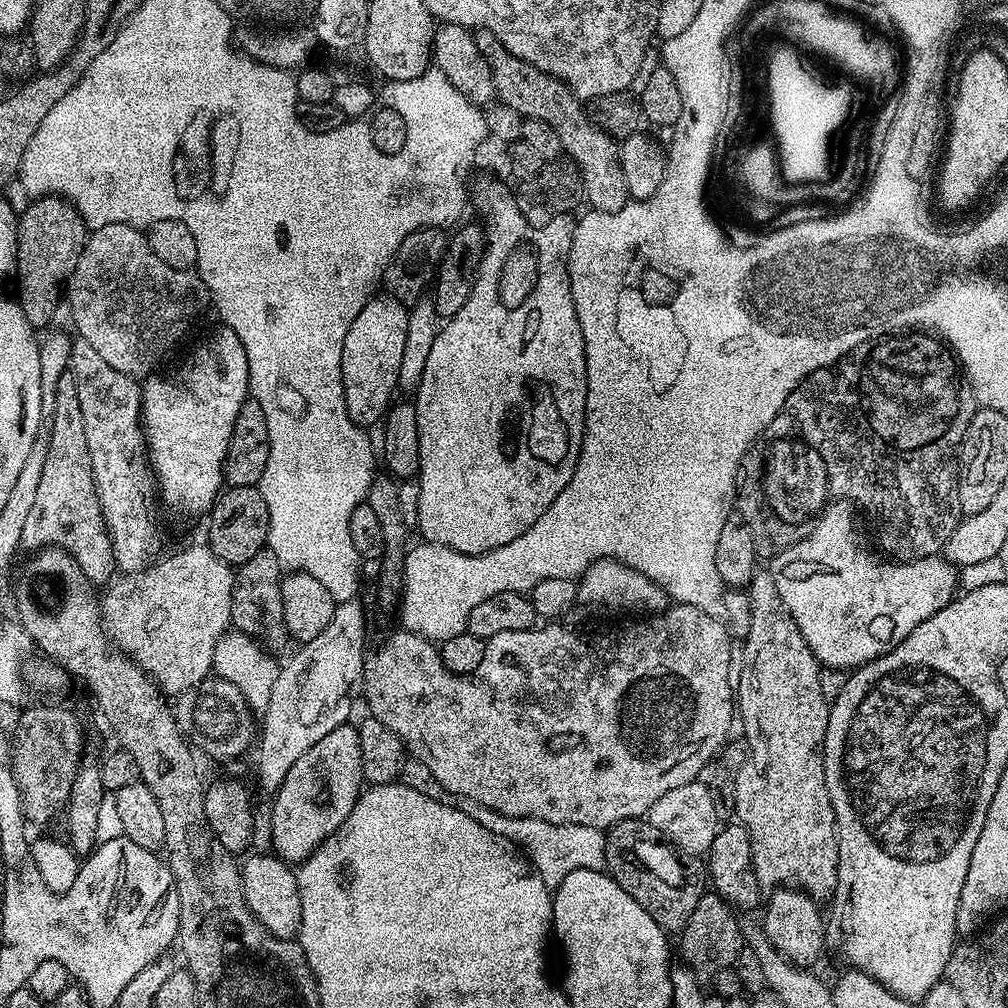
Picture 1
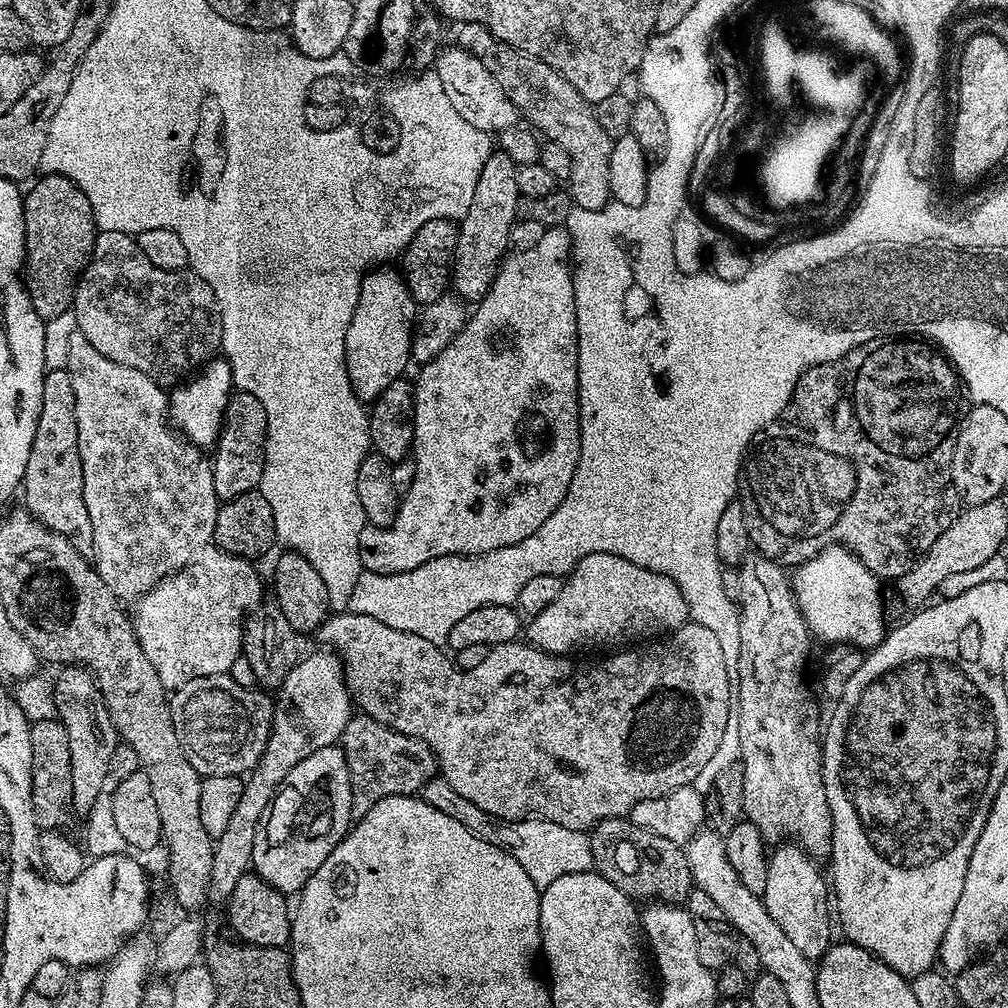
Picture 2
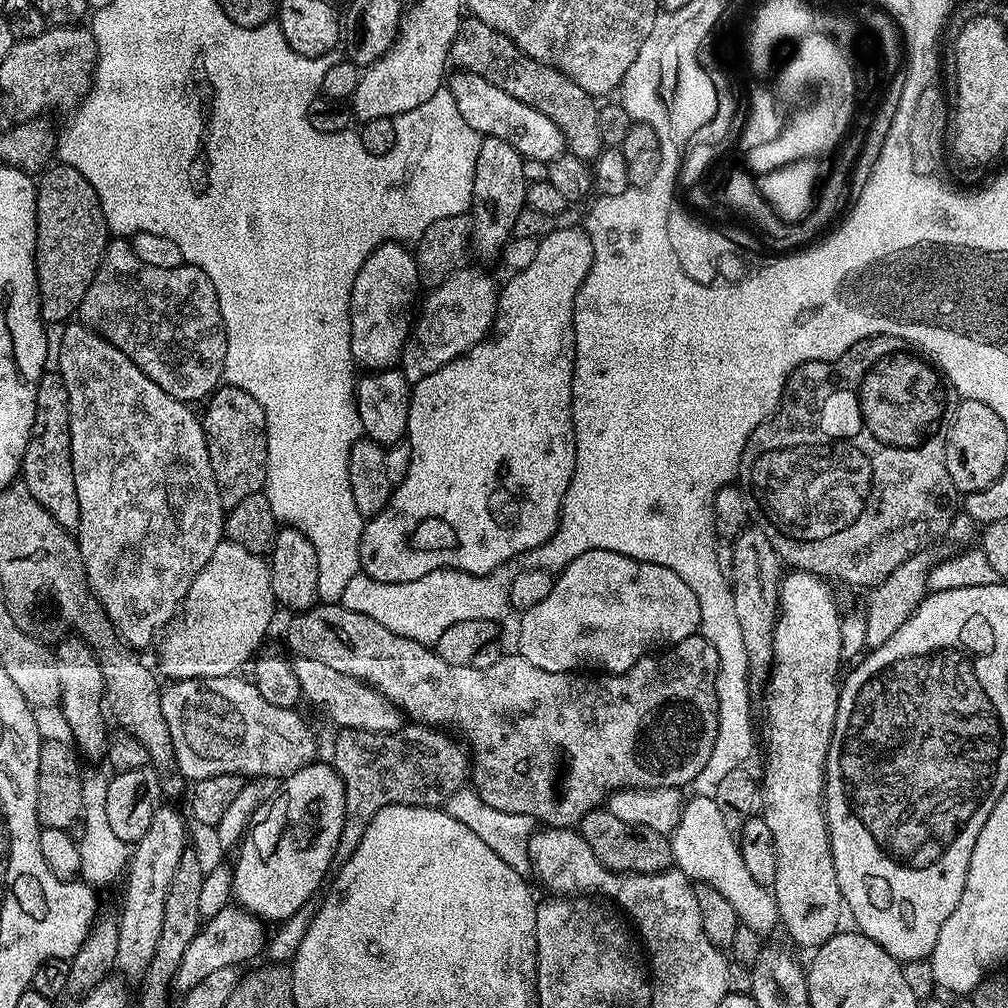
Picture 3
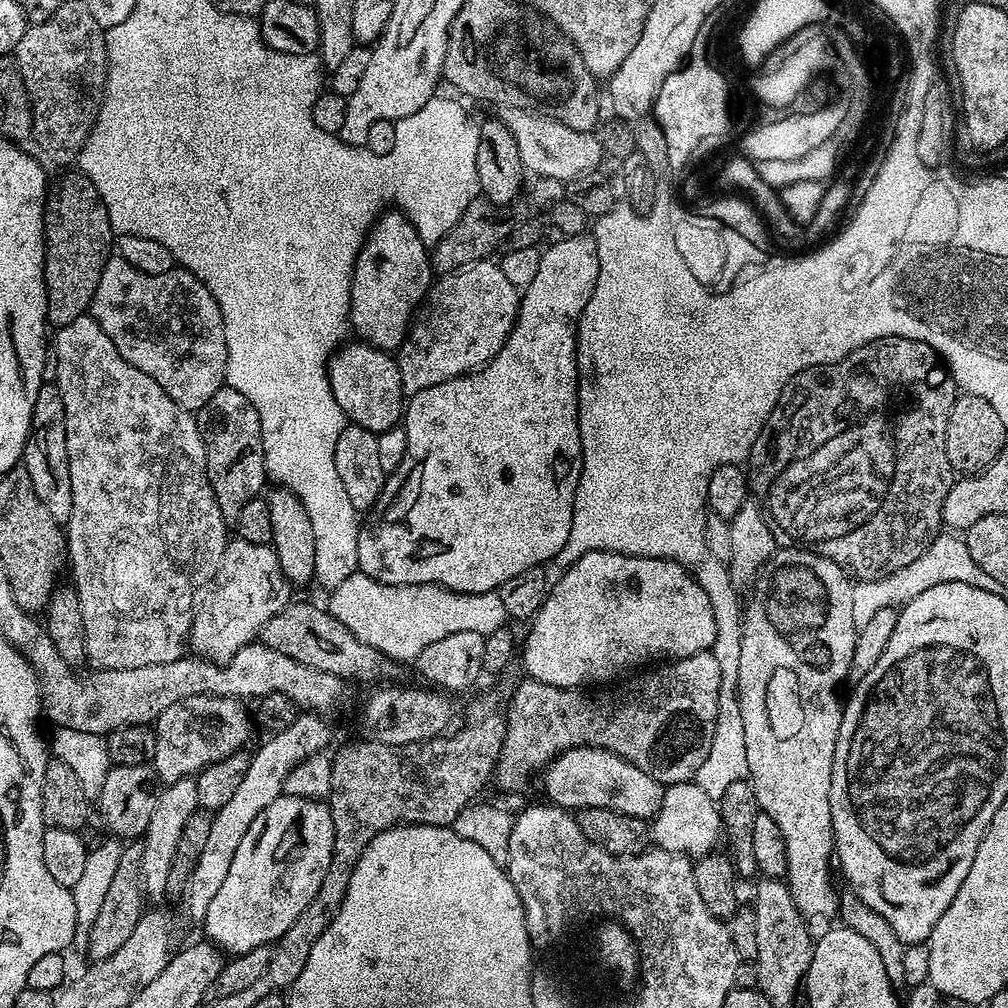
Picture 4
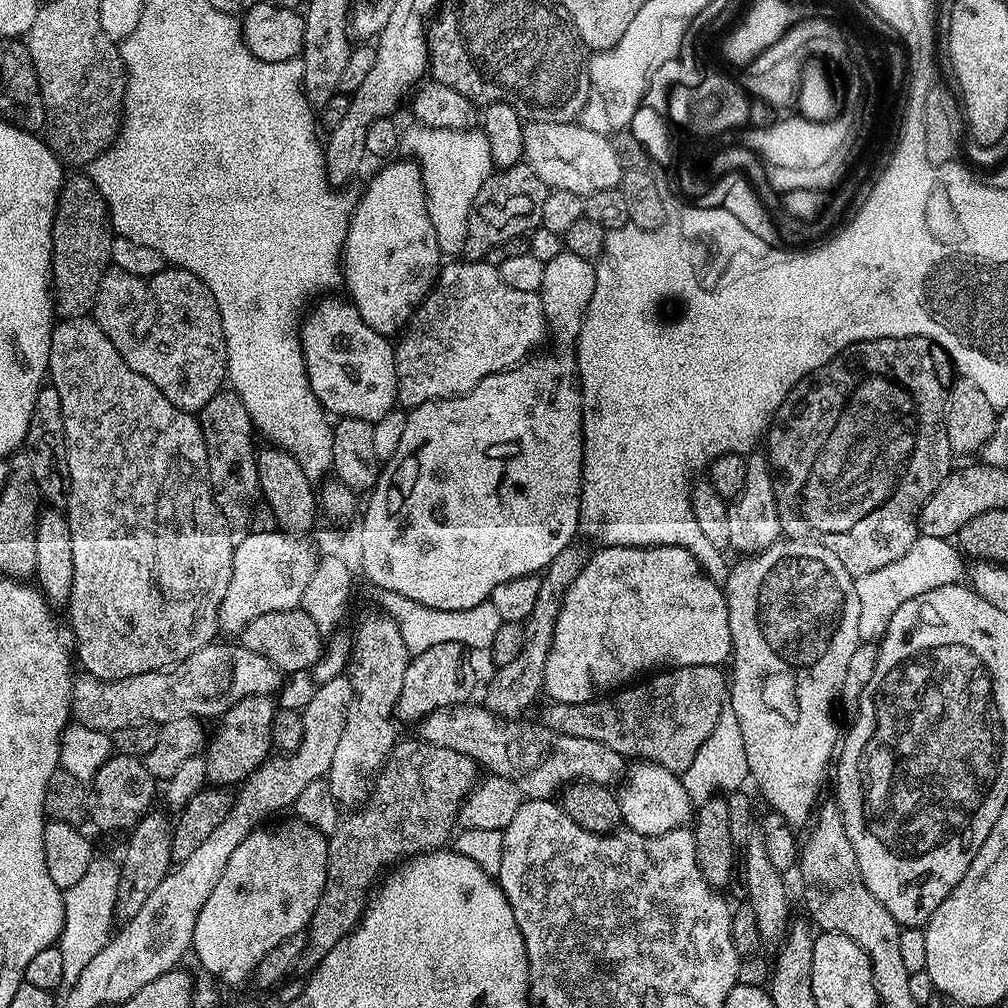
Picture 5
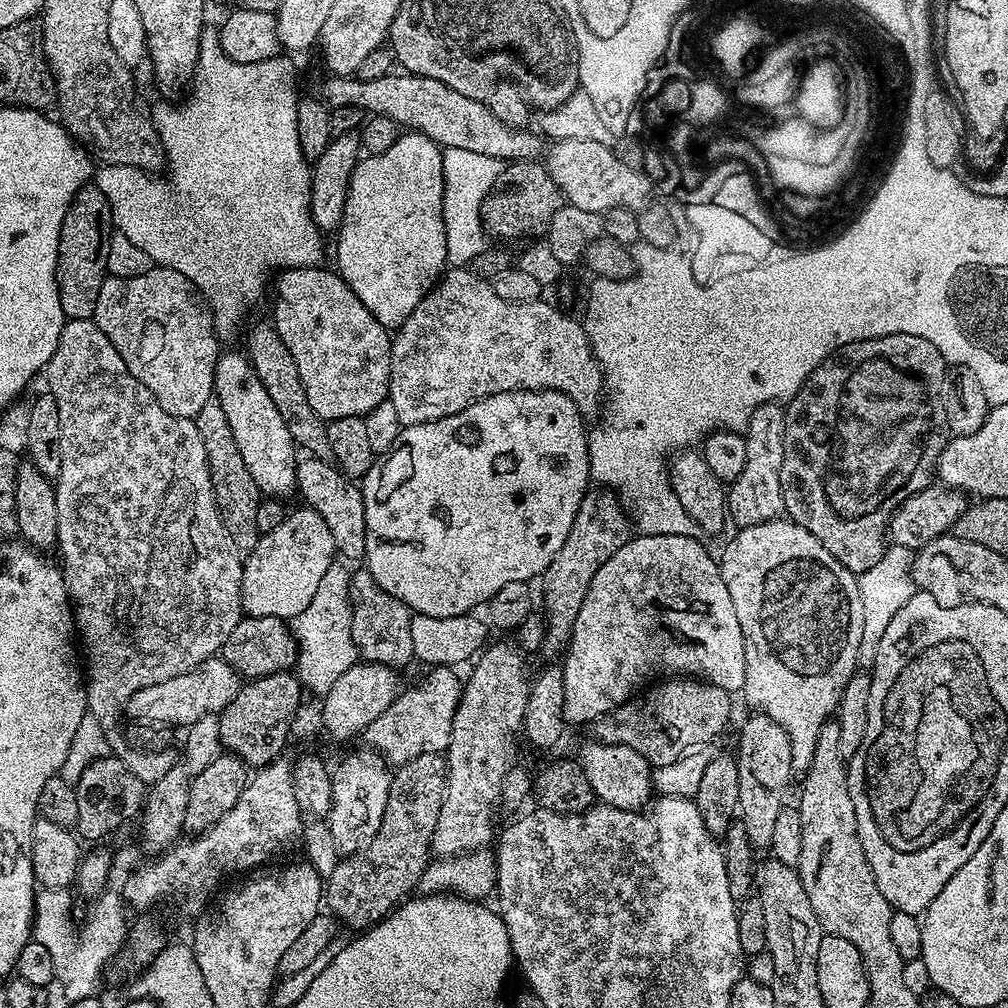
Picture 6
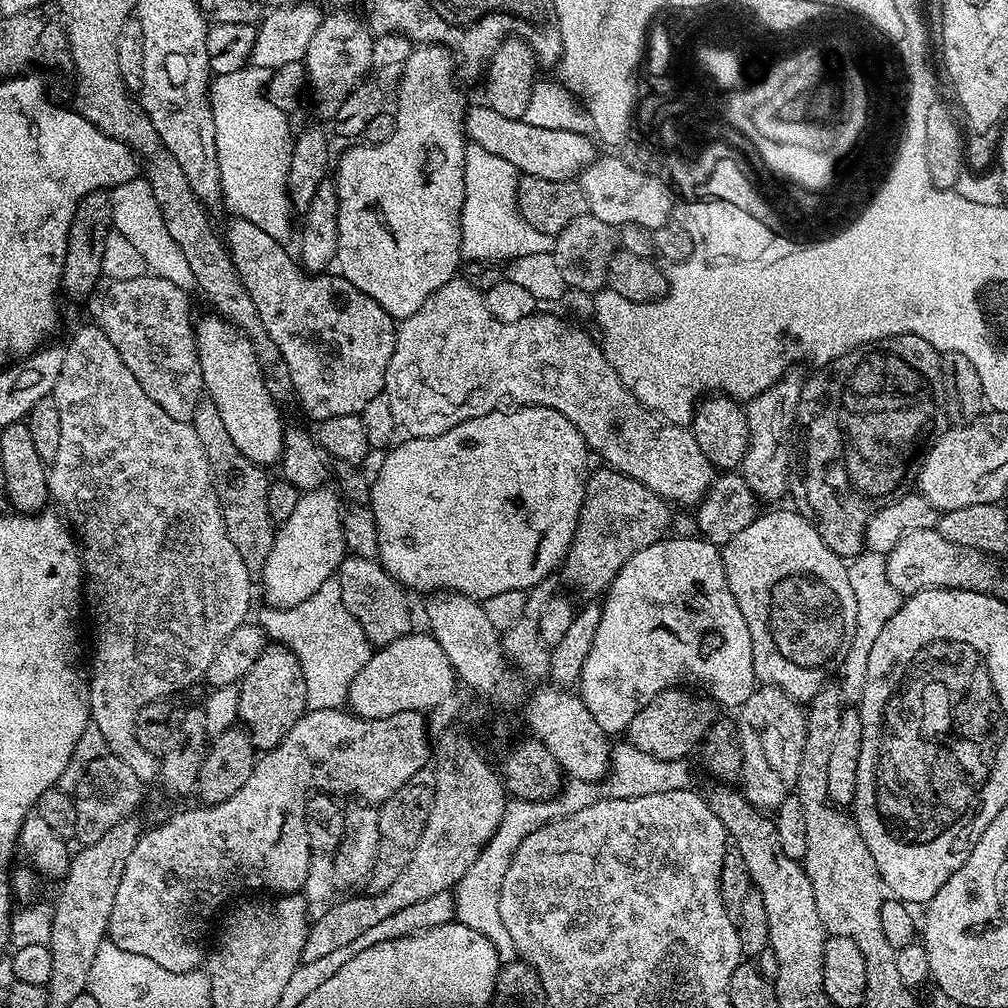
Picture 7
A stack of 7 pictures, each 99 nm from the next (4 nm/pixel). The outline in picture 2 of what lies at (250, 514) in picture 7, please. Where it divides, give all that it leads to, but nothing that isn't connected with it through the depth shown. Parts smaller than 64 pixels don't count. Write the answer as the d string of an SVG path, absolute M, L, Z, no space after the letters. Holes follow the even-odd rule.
M233 391L224 411L224 421L220 427L220 436L216 439L211 453L214 494L223 502L233 500L247 492L259 489L266 462L266 438L268 437L268 415L249 392Z

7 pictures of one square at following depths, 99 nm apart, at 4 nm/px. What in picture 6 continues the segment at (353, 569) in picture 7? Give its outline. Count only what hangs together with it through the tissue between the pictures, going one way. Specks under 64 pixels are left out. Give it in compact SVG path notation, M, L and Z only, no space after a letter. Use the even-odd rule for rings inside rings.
M367 570L353 571L348 577L348 597L352 607L350 630L357 653L367 663L403 670L414 660L414 642L410 639L410 622L413 613L394 594L386 594L374 582Z

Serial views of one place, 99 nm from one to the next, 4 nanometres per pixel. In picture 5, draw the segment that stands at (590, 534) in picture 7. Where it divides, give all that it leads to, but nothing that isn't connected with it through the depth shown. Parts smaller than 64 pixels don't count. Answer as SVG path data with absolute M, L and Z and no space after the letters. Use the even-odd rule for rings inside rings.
M569 546L550 562L540 576L542 587L538 589L538 598L534 602L534 610L530 610L530 618L524 621L526 642L522 646L518 658L508 665L496 668L488 680L488 689L484 692L483 707L501 720L515 720L523 717L524 711L544 692L544 675L546 674L546 658L550 658L550 646L554 642L554 626L558 622L558 614L562 610L562 602L566 590L578 578L584 568L586 552L577 546Z

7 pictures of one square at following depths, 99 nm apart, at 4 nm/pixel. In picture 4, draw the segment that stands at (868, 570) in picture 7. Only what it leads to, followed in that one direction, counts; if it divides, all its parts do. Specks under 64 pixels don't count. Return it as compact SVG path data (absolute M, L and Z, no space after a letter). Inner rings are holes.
M947 534L937 536L929 548L922 550L922 554L918 554L918 558L914 558L914 562L910 562L910 566L902 566L902 570L881 580L861 580L853 583L853 609L856 611L854 626L857 630L866 626L866 622L870 622L870 618L874 618L874 614L878 614L878 610L903 606L908 601L918 598L918 594L923 594L925 590L931 590L942 582L966 582L970 586L978 586L978 590L990 590L998 593L1005 591L995 578L990 578L990 574L986 574L978 566L978 562L974 562L970 550L966 550L964 539L956 534L948 535L952 536L947 536Z

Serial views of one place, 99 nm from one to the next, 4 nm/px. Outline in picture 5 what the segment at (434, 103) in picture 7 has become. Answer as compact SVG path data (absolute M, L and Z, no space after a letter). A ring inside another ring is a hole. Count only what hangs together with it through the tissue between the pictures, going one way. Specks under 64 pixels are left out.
M412 158L400 159L385 163L381 167L384 169L365 186L364 193L359 193L342 253L342 284L348 287L347 299L356 307L366 326L389 338L395 337L412 319L412 313L432 291L442 267L442 253L430 222L420 165Z

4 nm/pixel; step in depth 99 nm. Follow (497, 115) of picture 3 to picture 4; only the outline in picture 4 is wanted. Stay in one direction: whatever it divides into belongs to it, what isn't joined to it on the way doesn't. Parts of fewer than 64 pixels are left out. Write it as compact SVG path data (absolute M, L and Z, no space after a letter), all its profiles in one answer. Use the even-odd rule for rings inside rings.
M501 107L498 119L506 126L506 130L510 130L510 134L514 134L514 142L518 142L518 154L525 169L533 177L567 182L601 167L601 146L592 132L570 130L570 126L562 126L562 122L532 112L528 108Z

